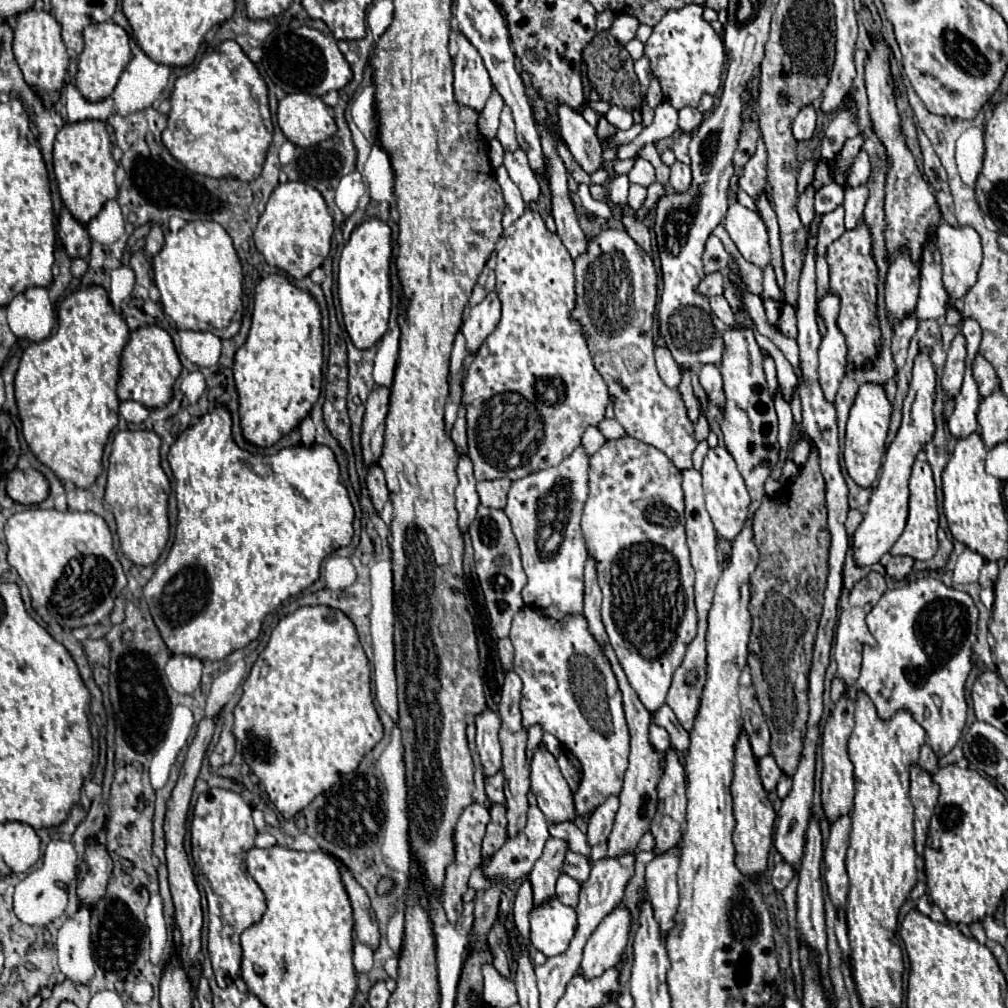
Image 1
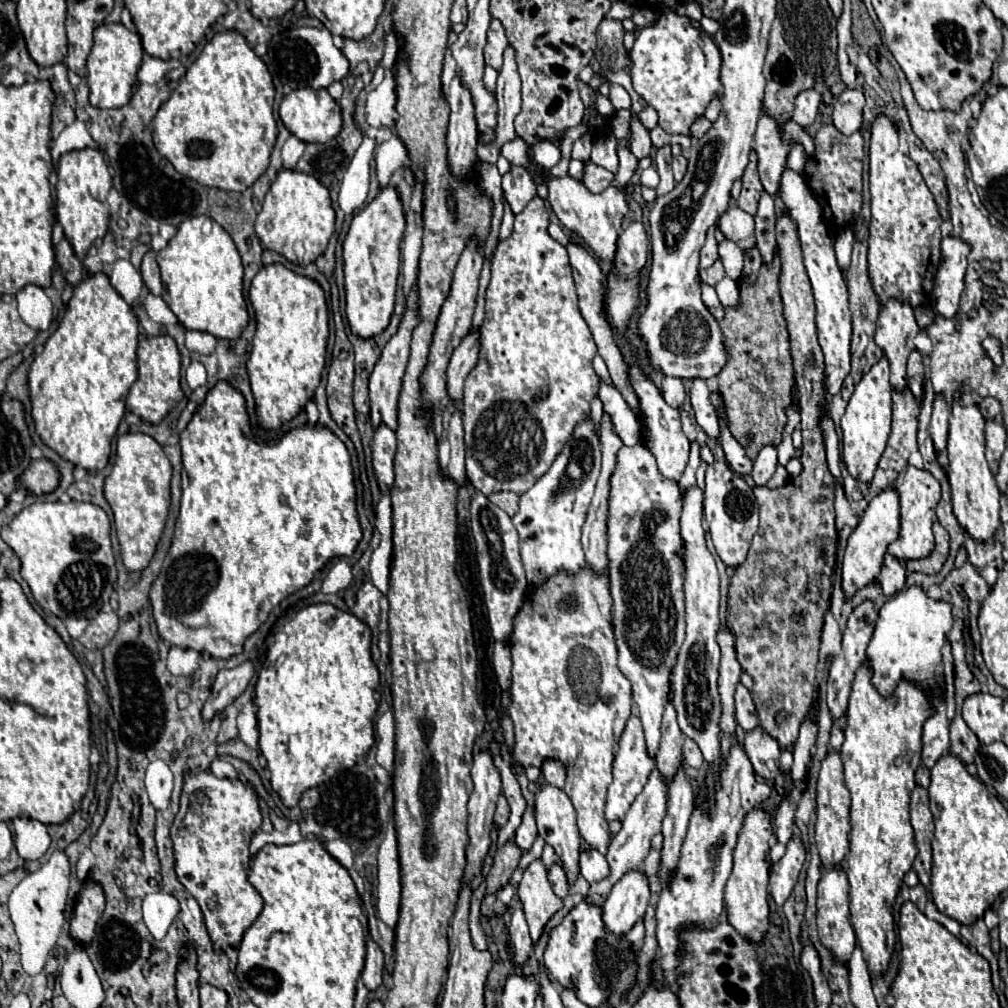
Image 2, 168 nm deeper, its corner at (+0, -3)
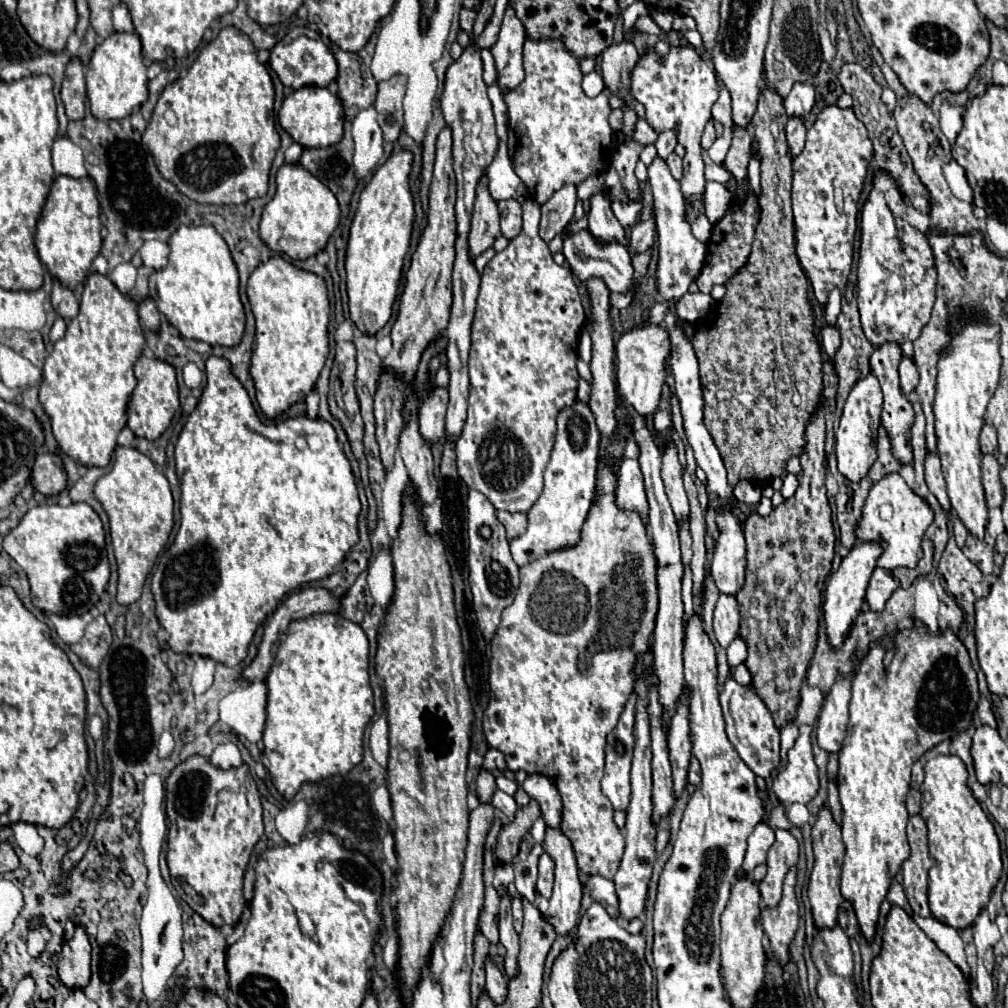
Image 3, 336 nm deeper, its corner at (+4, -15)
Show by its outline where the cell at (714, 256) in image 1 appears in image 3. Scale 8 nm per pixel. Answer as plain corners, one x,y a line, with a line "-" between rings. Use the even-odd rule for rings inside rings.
699,214
693,222
691,222
691,228
695,232
695,238
699,242
707,242
711,238
711,222
707,220
705,214

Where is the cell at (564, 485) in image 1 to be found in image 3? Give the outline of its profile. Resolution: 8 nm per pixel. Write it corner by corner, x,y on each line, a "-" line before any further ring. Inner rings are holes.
575,400
573,406
567,406
559,412
555,442
545,472
543,494
535,502
535,508
531,508
531,512
527,514
529,526
525,534
509,542
517,566
529,564
531,560
535,560
535,556
541,556
547,550
555,550
579,542
579,528
589,512
593,490
595,490
599,440
601,434
595,424
595,416
587,404

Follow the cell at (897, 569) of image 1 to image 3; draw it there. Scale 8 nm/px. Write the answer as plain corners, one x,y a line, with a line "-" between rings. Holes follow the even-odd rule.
875,568
867,586
865,602
869,604
873,612
881,612
885,608
885,602
889,600
889,596
895,592
897,586
899,586
899,580
895,580
887,570

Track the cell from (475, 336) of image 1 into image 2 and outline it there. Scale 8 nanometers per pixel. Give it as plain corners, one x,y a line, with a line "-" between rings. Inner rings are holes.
469,332
459,348
453,350
449,368
447,368
447,390
449,390
449,398
451,400
459,400
463,396
463,382
467,378
467,374
475,368
477,358
479,358
479,350
481,350
481,332

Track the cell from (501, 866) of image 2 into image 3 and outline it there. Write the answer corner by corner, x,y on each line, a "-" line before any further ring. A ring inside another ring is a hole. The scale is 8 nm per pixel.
531,798
531,802
527,806
519,806
519,810
515,812
515,818
511,822
503,824
501,832
497,836
497,846
495,846
497,862
513,862
515,860
521,838
529,832
529,828
533,826
533,820
537,820
539,816
541,816
541,810
539,810
537,800

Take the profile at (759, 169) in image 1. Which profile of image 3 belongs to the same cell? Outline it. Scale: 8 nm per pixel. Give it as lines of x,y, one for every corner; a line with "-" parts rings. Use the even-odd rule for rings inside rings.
791,116
787,122
787,142
791,148
791,156
797,156
803,150
805,136
807,136
807,128
805,128
803,120
797,116

